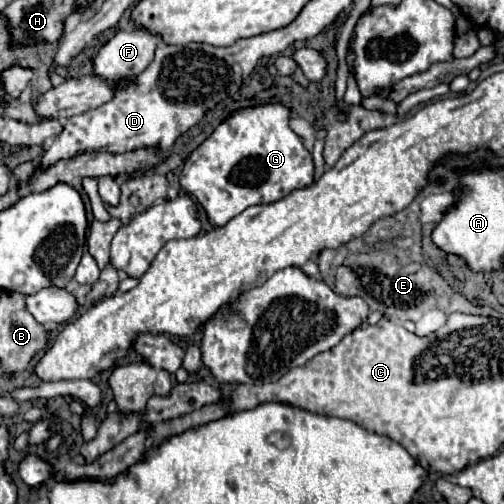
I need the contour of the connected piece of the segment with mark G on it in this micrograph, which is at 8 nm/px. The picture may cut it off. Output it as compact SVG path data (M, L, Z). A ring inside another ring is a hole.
M259 104L247 106L231 112L211 136L207 136L185 160L179 174L179 182L187 194L191 194L207 212L213 226L225 226L231 218L241 214L253 204L269 204L281 196L293 192L293 188L303 188L313 182L313 158L303 146L301 138L289 126L291 110L283 104Z

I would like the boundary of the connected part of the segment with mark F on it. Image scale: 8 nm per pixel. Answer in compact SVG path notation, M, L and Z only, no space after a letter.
M143 28L119 30L93 58L93 74L109 84L125 76L135 76L151 64L159 42L159 36Z

